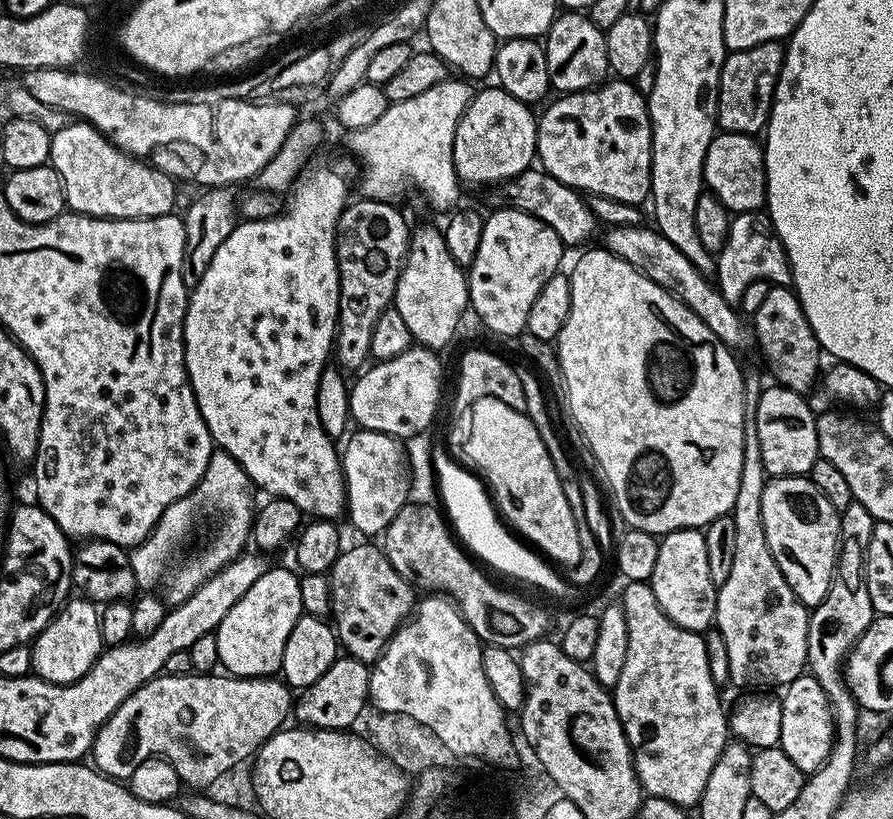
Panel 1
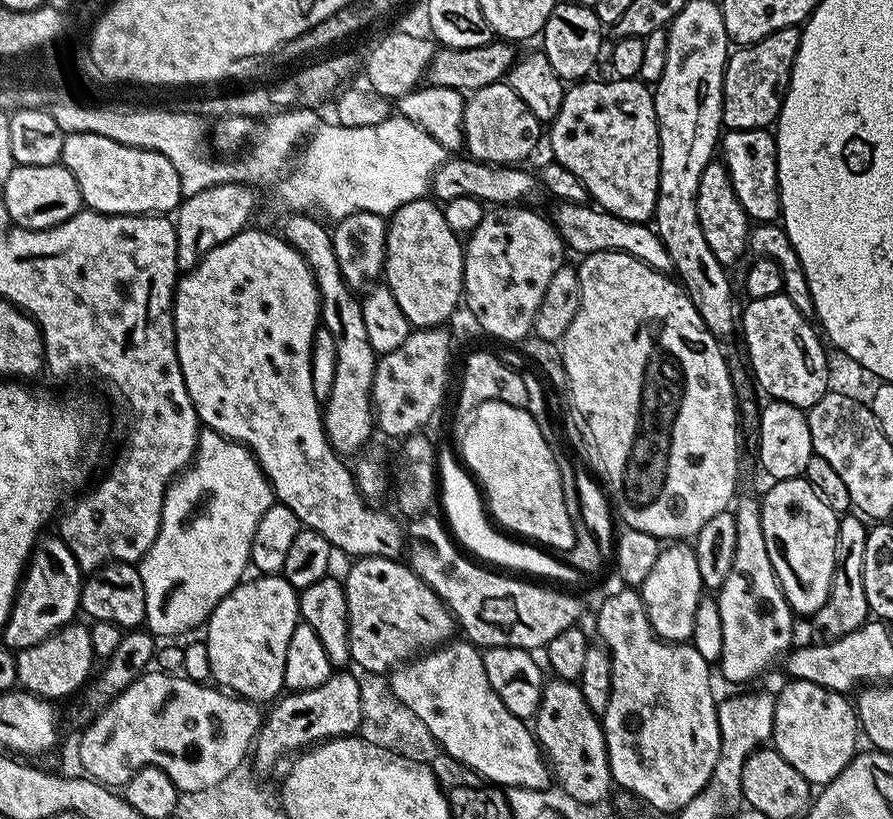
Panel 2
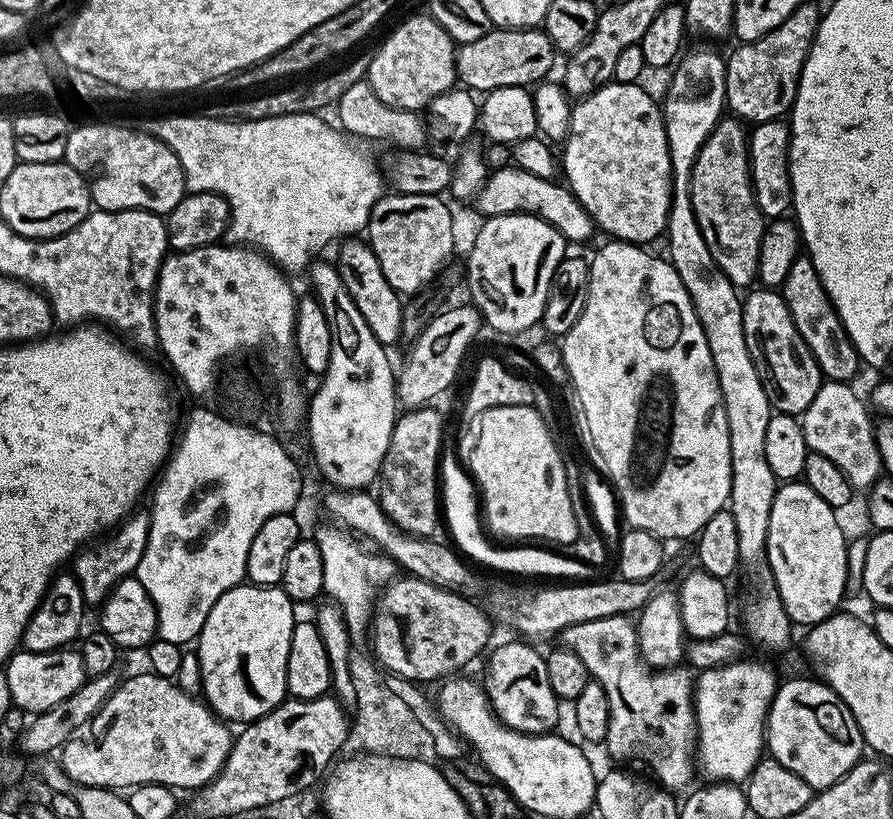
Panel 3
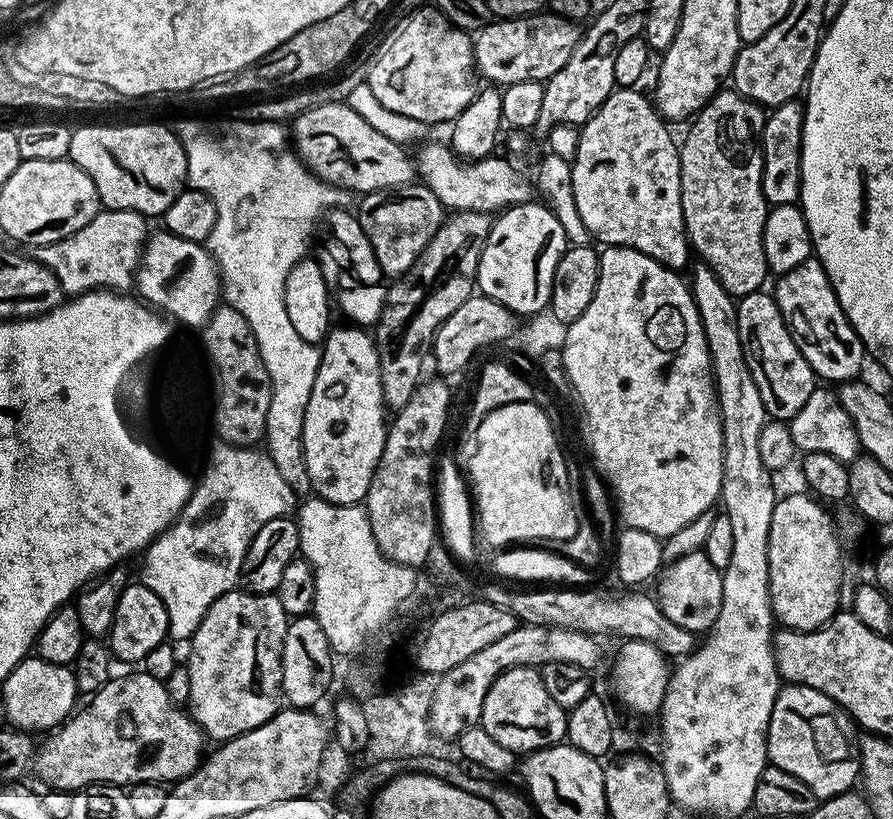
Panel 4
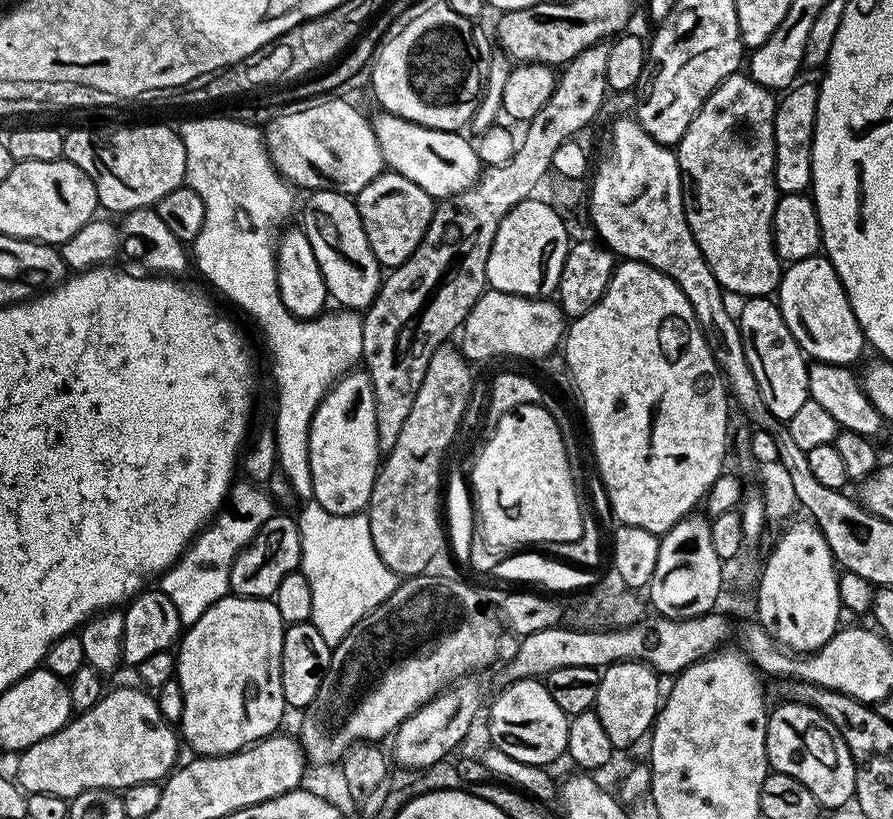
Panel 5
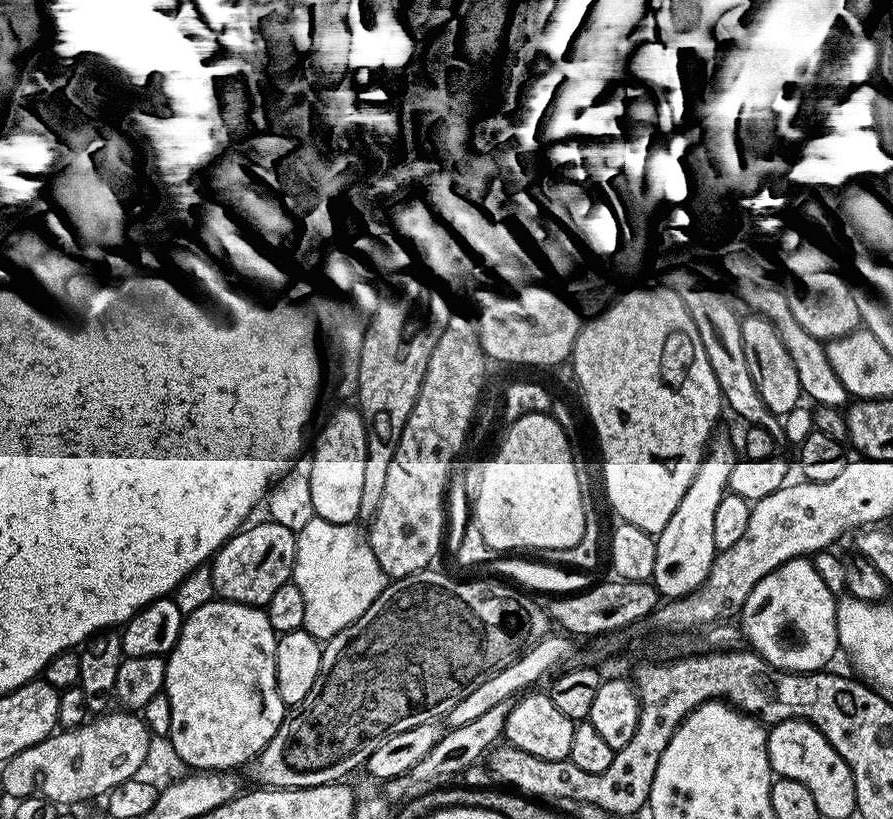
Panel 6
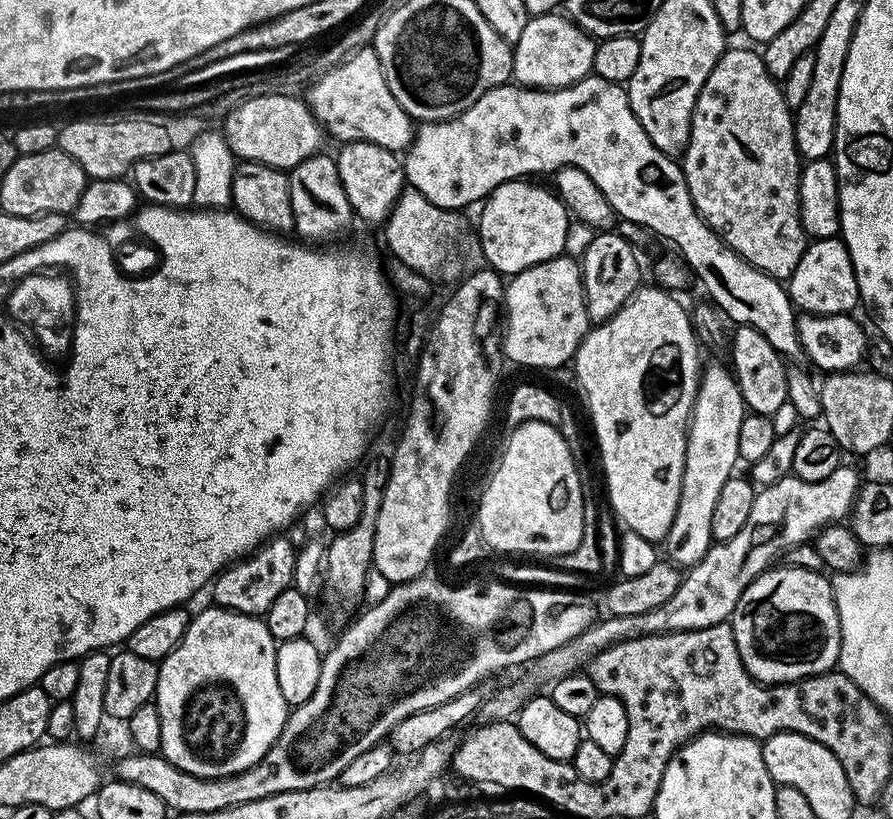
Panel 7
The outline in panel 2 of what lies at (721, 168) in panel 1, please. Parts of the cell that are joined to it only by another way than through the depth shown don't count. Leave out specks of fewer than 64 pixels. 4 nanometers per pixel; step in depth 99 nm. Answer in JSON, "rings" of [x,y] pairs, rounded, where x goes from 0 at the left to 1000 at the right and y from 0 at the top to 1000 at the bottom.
{"rings":[[[821,156],[810,162],[804,176],[805,184],[811,186],[809,199],[817,212],[822,237],[831,247],[839,270],[862,274],[875,267],[873,228],[871,227],[871,193],[869,192],[869,168],[859,156],[826,159]]]}

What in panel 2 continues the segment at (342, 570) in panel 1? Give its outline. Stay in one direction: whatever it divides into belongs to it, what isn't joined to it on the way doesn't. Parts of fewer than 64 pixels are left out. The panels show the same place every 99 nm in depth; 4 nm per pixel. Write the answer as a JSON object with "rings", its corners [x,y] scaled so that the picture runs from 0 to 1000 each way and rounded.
{"rings":[[[404,679],[393,687],[383,712],[391,746],[391,799],[400,817],[430,823],[434,811],[456,808],[507,780],[513,763],[506,746],[456,687],[427,679]]]}

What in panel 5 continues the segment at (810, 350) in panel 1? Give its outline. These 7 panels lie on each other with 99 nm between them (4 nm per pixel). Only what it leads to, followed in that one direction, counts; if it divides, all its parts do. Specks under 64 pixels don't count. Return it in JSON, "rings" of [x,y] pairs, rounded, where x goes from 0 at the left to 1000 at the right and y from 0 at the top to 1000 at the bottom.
{"rings":[[[843,361],[834,365],[826,376],[826,394],[831,408],[831,422],[835,427],[835,442],[840,442],[840,452],[844,452],[844,462],[849,462],[849,476],[853,481],[853,491],[876,515],[881,515],[897,499],[898,493],[906,488],[905,482],[905,447],[906,441],[889,408],[880,398],[873,382],[873,372],[868,365],[858,361]]]}

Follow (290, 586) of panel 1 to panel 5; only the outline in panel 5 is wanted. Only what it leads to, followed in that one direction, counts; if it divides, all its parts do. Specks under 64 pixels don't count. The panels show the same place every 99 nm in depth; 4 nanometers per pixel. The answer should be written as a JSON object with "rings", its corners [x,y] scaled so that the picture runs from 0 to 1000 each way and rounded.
{"rings":[[[263,725],[250,728],[231,745],[231,750],[226,750],[226,755],[222,755],[222,759],[209,763],[195,796],[195,828],[206,844],[199,894],[205,907],[209,912],[212,908],[219,923],[252,923],[268,918],[312,890],[309,888],[320,871],[314,827],[319,766],[316,750],[311,750],[311,740],[303,731],[286,733]]]}

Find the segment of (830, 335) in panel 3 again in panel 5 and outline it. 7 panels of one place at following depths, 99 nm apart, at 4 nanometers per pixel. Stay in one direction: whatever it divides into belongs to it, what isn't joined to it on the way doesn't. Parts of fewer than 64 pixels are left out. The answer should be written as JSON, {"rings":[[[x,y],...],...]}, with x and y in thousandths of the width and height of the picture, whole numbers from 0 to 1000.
{"rings":[[[920,310],[886,319],[877,328],[871,353],[873,382],[901,433],[915,443],[948,448],[957,446],[970,416],[950,360],[933,322]]]}

